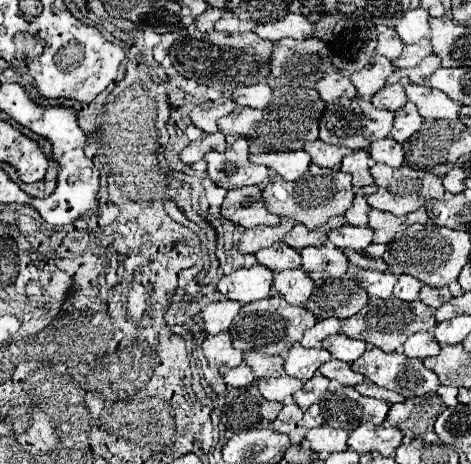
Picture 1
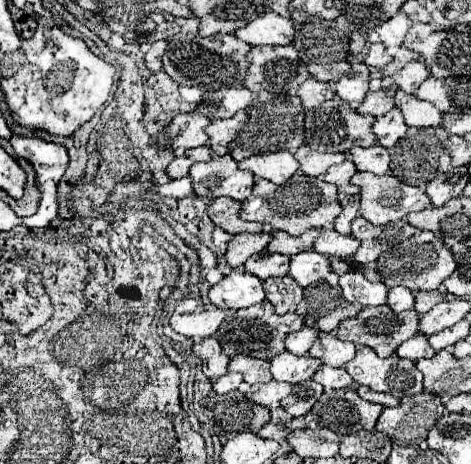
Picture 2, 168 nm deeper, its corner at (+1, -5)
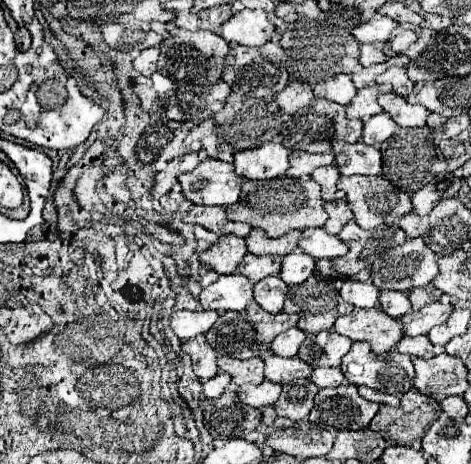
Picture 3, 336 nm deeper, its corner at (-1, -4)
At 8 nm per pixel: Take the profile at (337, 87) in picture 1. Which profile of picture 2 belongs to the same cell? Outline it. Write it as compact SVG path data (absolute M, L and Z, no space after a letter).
M309 77L307 81L303 81L297 89L297 97L301 99L301 105L303 109L313 109L313 107L319 107L323 101L327 99L333 99L333 89L331 89L331 83L321 83L321 81L315 81L313 77Z

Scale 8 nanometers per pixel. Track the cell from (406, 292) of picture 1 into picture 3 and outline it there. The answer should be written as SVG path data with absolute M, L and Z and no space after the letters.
M383 290L381 292L381 308L385 314L389 314L393 318L401 318L405 312L411 310L411 300L403 292Z

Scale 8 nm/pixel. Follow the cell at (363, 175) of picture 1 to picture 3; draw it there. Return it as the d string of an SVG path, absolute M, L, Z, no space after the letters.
M337 164L317 168L311 178L321 184L321 196L323 200L343 200L345 192L337 190L337 180L341 178L341 172L337 172Z

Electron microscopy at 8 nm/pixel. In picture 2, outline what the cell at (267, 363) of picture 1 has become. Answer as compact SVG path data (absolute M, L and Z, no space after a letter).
M235 355L229 359L229 371L239 371L243 375L243 381L247 383L269 383L271 371L269 371L269 361L245 357L245 355Z

